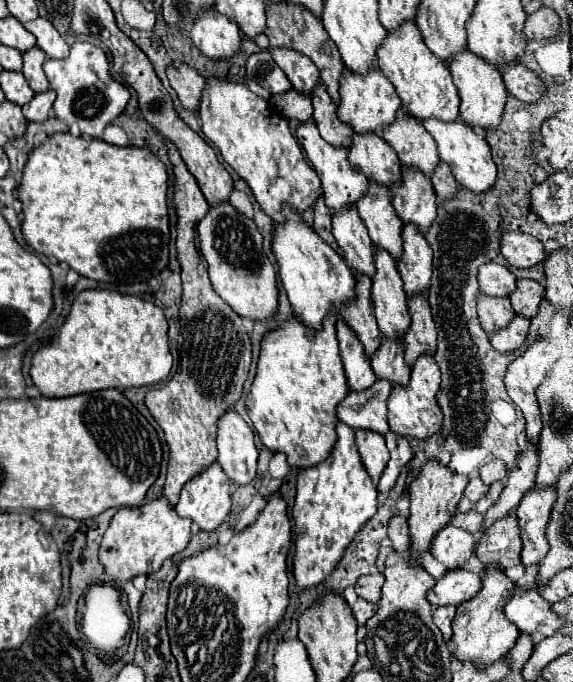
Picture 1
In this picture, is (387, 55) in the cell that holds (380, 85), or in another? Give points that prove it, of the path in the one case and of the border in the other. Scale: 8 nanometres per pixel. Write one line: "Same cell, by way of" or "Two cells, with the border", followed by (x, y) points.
Two cells, with the border (377, 67), (382, 70), (388, 77), (388, 80), (394, 85), (401, 100), (401, 109)

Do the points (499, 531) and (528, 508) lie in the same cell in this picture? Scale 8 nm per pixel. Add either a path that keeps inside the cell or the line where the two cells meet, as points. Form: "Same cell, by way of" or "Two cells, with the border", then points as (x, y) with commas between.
Two cells, with the border (514, 512), (517, 514), (519, 520), (520, 536), (523, 542), (521, 562)

